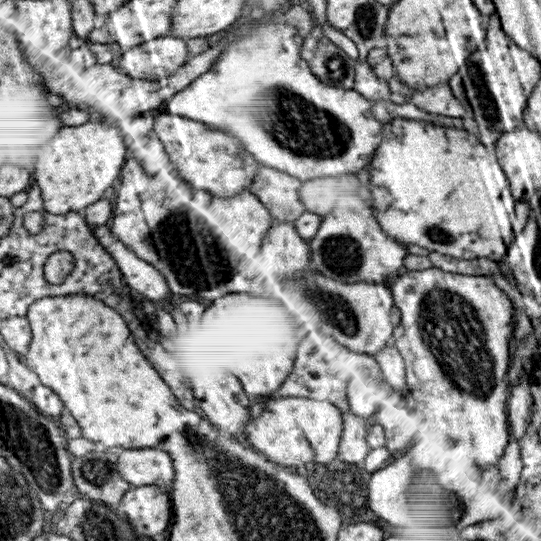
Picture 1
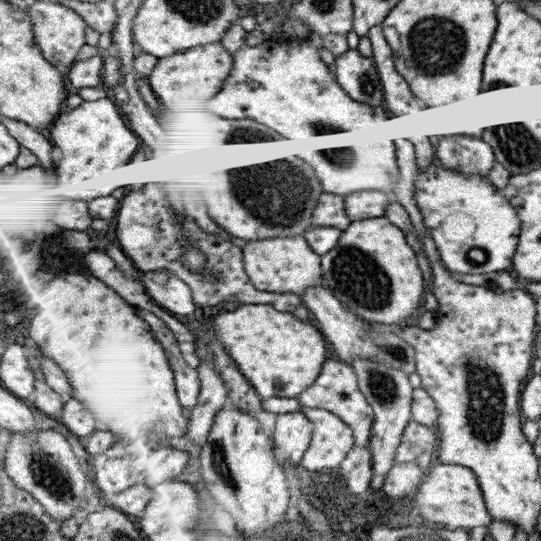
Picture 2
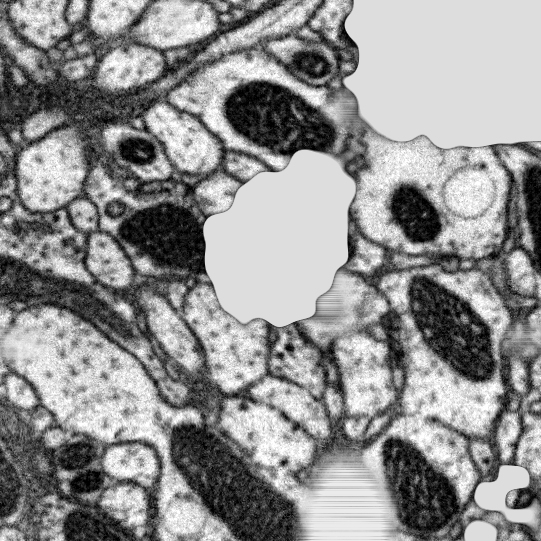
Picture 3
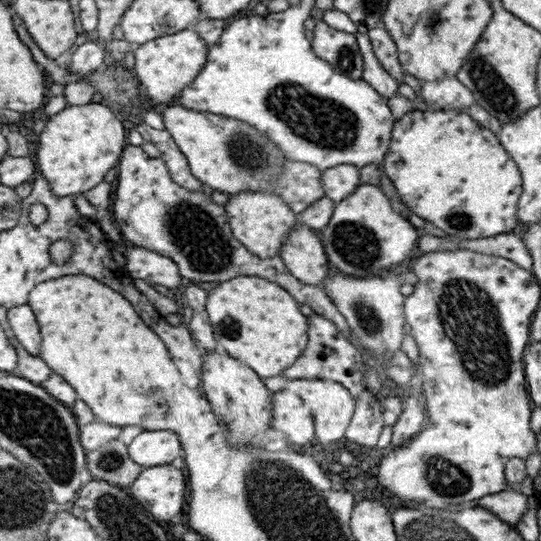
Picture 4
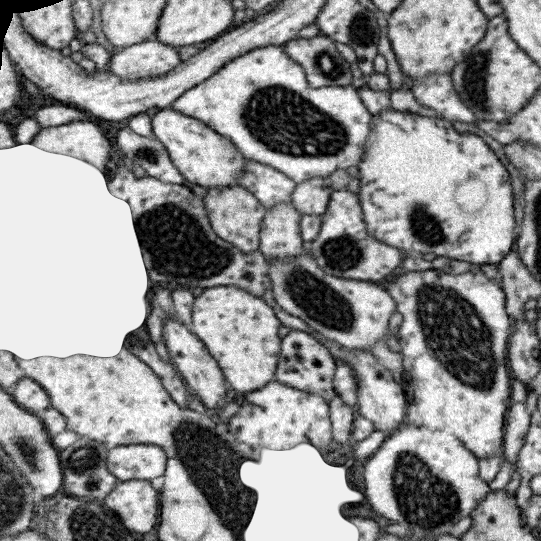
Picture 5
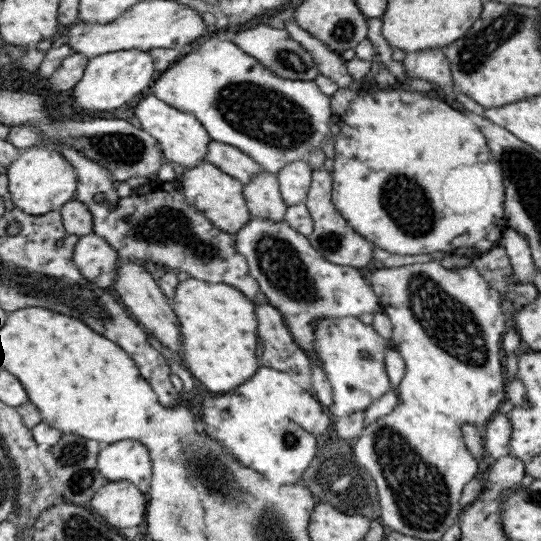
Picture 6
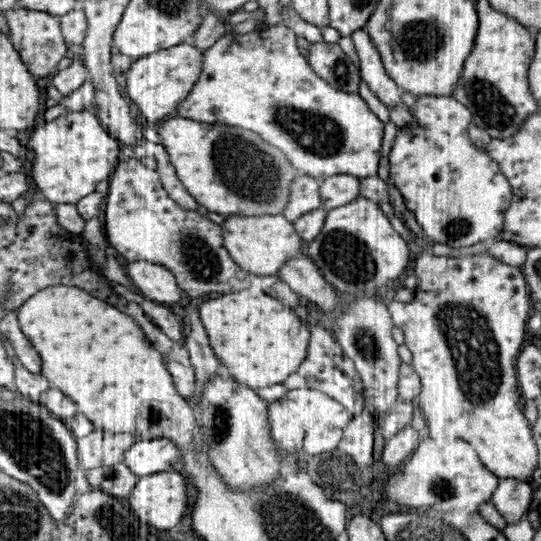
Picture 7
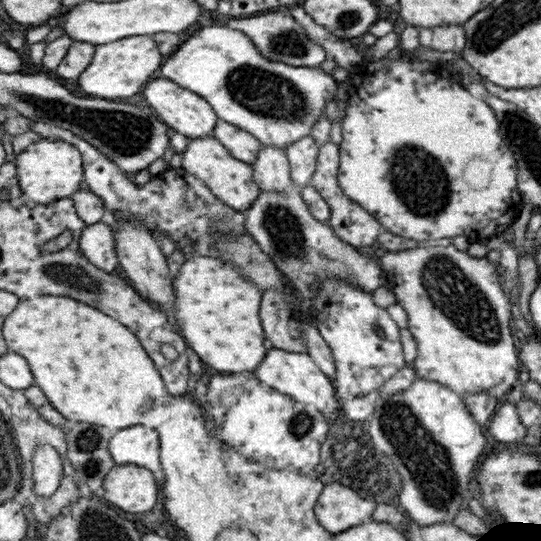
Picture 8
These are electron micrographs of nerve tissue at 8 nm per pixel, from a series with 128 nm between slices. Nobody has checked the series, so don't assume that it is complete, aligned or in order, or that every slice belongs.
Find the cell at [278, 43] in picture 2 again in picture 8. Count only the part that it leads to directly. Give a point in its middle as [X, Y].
[280, 103]

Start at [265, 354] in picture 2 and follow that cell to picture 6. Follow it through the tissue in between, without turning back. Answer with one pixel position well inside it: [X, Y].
[219, 324]

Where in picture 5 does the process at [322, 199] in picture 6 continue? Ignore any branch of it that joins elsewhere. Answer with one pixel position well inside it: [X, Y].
[346, 249]

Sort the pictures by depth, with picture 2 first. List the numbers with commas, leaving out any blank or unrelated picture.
2, 7, 4, 1, 5, 3, 6, 8

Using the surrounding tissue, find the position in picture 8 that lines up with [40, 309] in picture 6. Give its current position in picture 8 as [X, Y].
[57, 295]

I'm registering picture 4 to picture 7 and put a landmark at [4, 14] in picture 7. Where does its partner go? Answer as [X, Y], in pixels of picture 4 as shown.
[21, 3]

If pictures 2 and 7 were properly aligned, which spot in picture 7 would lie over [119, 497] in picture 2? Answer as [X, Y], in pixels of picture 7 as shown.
[115, 479]

